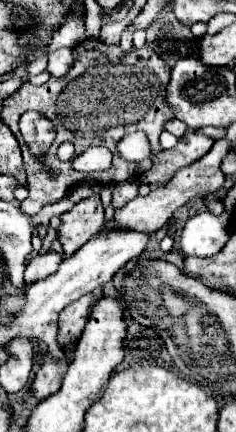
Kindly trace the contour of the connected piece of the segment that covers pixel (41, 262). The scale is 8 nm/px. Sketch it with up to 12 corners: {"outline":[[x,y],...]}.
{"outline":[[58,252],[36,254],[24,270],[24,282],[38,282],[58,270]]}

